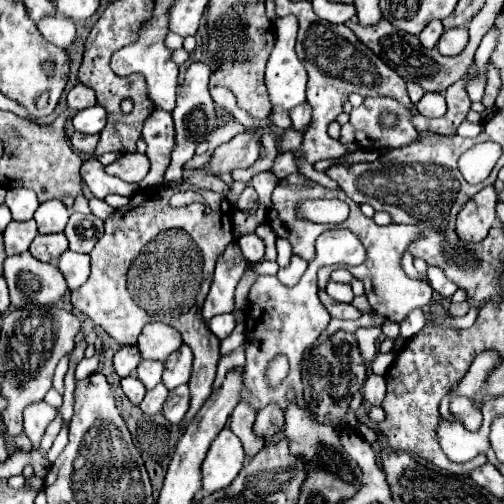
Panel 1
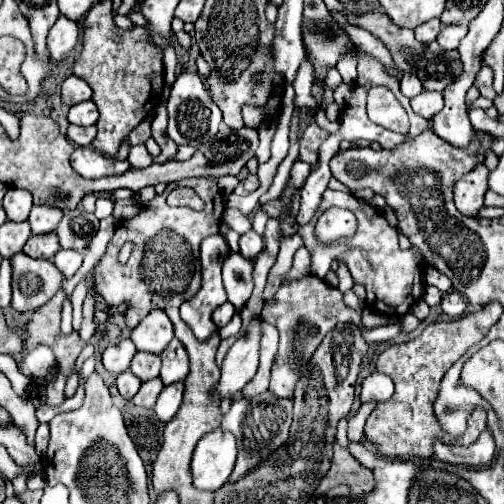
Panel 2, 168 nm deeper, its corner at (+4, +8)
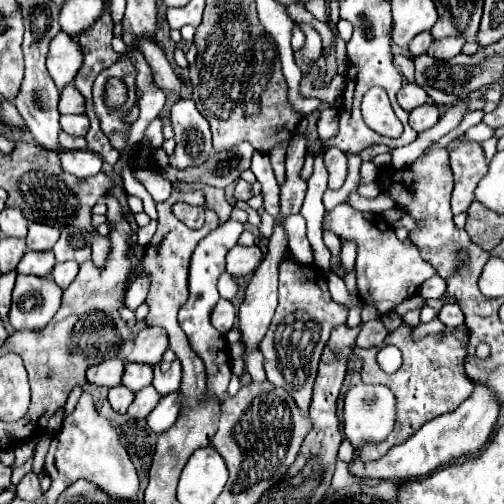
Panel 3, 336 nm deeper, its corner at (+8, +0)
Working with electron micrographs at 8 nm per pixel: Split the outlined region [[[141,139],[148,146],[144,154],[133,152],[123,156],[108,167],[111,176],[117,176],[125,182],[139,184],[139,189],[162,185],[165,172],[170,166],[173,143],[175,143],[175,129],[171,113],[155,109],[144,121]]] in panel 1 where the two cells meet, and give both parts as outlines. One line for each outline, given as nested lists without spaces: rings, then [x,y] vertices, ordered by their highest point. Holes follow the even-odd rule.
[[[155,109],[144,121],[141,139],[148,146],[146,154],[151,168],[139,183],[139,189],[162,185],[165,172],[170,166],[175,129],[171,113]]]
[[[127,153],[108,167],[111,176],[117,176],[125,182],[139,184],[151,168],[150,159],[144,153]]]

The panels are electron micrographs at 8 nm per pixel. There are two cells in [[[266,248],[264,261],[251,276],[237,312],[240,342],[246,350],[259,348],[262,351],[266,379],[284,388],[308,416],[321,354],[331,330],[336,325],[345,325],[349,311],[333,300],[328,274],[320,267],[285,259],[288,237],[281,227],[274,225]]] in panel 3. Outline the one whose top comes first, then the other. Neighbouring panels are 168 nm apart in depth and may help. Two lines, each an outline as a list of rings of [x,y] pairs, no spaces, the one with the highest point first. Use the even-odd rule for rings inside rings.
[[[274,225],[273,233],[267,243],[267,252],[264,261],[254,271],[251,276],[244,301],[241,302],[240,309],[237,312],[239,318],[241,341],[246,350],[255,350],[259,347],[266,331],[270,327],[271,320],[276,311],[279,298],[279,265],[285,259],[285,252],[288,249],[288,237],[286,232],[279,226]]]
[[[284,259],[279,265],[279,298],[276,311],[270,327],[260,341],[259,349],[264,357],[266,379],[274,386],[284,388],[295,400],[303,414],[309,415],[309,404],[312,401],[313,389],[321,354],[330,339],[331,330],[336,325],[345,325],[349,311],[343,305],[337,304],[331,295],[327,281],[328,274],[320,267],[311,264],[300,264],[294,260]]]

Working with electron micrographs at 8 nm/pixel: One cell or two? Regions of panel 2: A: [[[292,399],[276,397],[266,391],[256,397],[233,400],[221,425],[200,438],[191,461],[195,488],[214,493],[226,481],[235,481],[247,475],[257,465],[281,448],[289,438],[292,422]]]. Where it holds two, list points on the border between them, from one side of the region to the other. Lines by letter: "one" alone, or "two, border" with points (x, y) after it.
A: two, border (220, 426), (228, 430), (236, 440), (236, 459), (228, 476), (229, 480)

